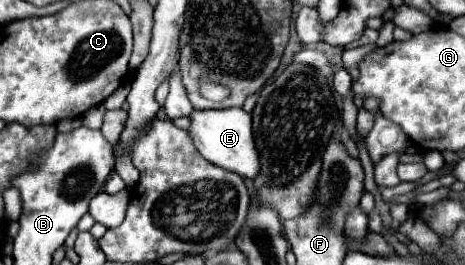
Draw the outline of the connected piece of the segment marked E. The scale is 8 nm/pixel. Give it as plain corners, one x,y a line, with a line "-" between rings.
230,107
230,109
206,109
206,111
198,111
194,109
190,113
190,139
194,141
194,147
198,149
198,153
208,159
214,165
220,165
222,169
240,173
242,177
256,177
260,173
260,157
258,151
254,147
254,139
252,139
252,117
250,113
246,113
240,107

